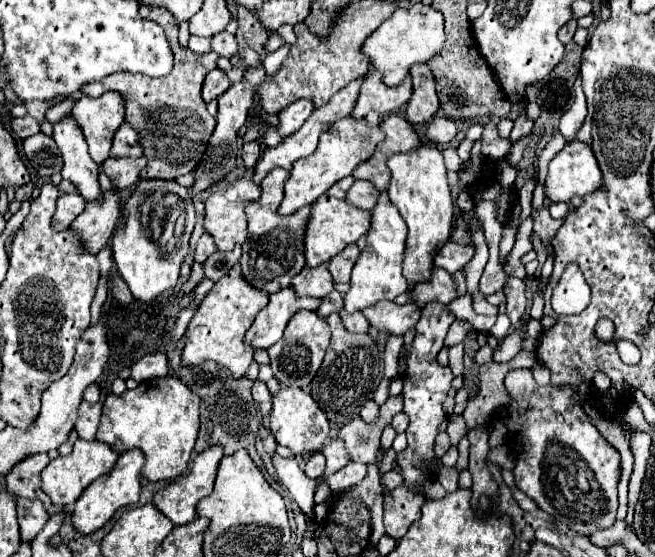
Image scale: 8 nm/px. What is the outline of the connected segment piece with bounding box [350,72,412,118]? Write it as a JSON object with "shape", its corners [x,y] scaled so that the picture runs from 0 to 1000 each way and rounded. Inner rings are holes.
{"shape":[[[568,129],[553,147],[547,180],[540,187],[540,201],[534,208],[537,212],[556,212],[565,197],[577,201],[580,208],[602,201],[623,183],[623,172],[629,169],[626,162],[629,162],[629,140],[626,136],[620,136],[617,147],[611,147],[608,154],[592,158],[589,151],[583,151],[580,133]]]}

